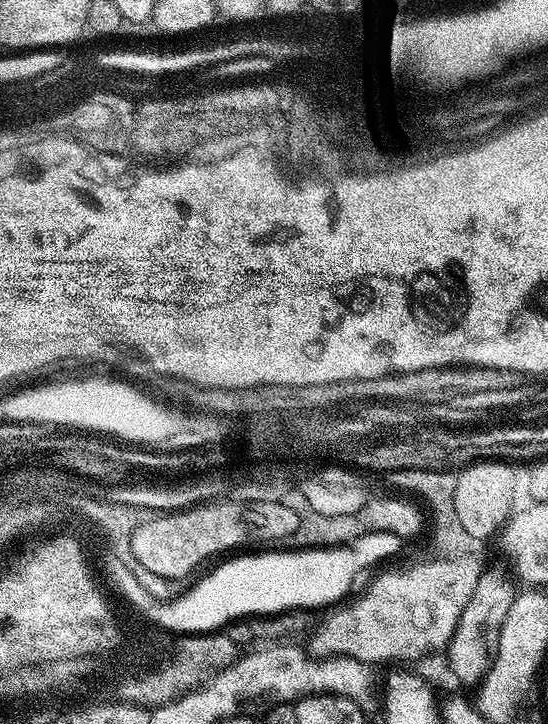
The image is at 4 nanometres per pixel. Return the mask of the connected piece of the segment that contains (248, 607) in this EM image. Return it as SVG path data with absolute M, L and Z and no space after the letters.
M366 533L351 546L317 547L315 550L264 550L261 556L236 554L209 576L189 587L167 607L148 604L153 625L161 624L175 634L203 634L223 629L241 618L266 617L293 609L311 610L343 601L359 572L392 556L402 540L390 533Z

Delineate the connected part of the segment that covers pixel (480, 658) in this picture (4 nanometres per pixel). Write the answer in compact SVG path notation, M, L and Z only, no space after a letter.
M481 571L480 581L476 583L470 602L462 610L458 618L458 626L450 638L446 649L446 666L454 666L451 675L460 679L464 686L474 686L474 678L488 670L492 664L493 653L499 644L503 620L510 611L512 601L518 592L512 589L512 584L500 572Z

